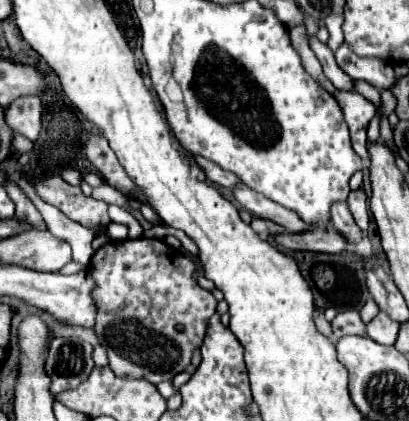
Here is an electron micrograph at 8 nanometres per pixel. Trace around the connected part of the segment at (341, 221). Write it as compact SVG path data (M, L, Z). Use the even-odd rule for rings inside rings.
M346 203L332 207L332 225L334 225L334 229L348 241L350 249L364 239L364 233L362 233L360 227L356 227L356 223L352 221L352 213L350 213L350 209L348 209Z

